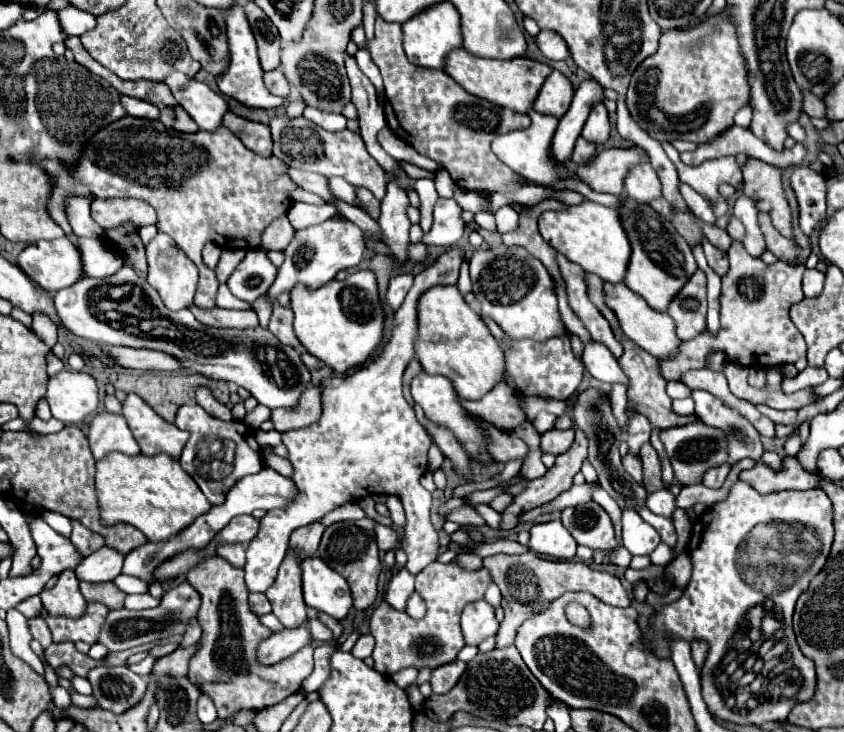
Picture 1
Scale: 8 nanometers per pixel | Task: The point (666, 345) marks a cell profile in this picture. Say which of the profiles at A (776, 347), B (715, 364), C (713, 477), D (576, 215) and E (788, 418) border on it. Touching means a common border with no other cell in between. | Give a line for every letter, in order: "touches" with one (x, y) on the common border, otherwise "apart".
A: touches (675, 356)
B: apart
C: apart
D: touches (613, 283)
E: apart

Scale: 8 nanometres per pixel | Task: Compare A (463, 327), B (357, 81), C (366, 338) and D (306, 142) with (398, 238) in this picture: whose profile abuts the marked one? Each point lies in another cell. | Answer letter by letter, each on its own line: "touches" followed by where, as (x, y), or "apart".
A: apart
B: touches (399, 184)
C: apart
D: touches (385, 189)

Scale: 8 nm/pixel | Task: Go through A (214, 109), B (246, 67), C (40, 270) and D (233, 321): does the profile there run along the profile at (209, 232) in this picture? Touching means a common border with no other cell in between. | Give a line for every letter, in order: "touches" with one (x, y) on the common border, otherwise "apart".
A: touches (211, 130)
B: apart
C: touches (69, 238)
D: touches (204, 308)

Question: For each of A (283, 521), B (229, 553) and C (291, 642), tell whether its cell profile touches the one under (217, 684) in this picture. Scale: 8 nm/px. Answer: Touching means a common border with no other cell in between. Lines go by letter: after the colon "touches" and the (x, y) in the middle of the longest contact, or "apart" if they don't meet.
A: touches (245, 581)
B: touches (229, 562)
C: touches (280, 659)

